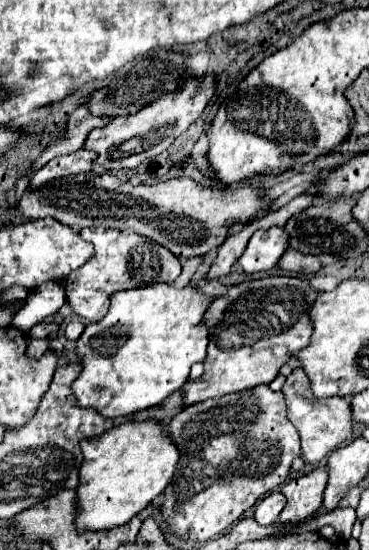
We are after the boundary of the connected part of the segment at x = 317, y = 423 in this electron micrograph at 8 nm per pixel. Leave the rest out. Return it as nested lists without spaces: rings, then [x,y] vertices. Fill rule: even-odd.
[[[295,368],[287,382],[283,384],[283,394],[287,398],[287,418],[297,426],[301,436],[301,456],[309,464],[321,462],[333,450],[343,446],[353,436],[353,418],[351,418],[351,404],[347,398],[315,398],[311,394],[311,382],[307,382],[307,374],[303,368]]]

